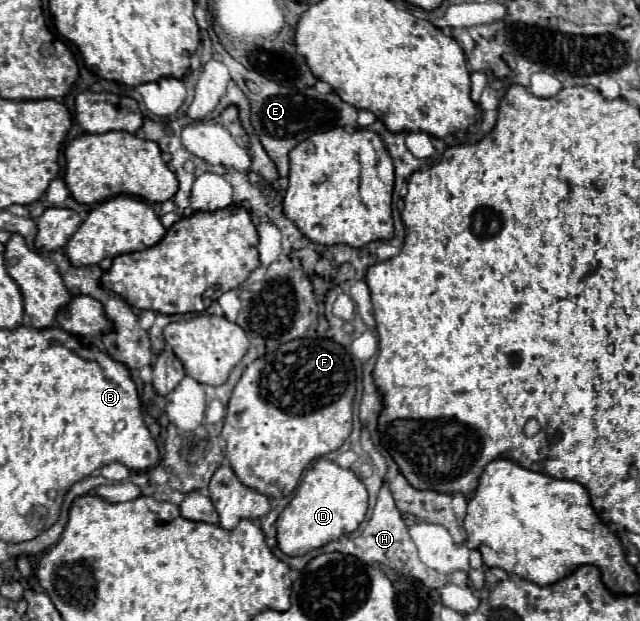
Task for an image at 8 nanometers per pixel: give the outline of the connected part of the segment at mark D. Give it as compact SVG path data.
M317 459L309 465L291 503L277 519L277 543L285 555L305 555L327 545L341 535L353 533L367 513L367 489L351 471L329 459Z

